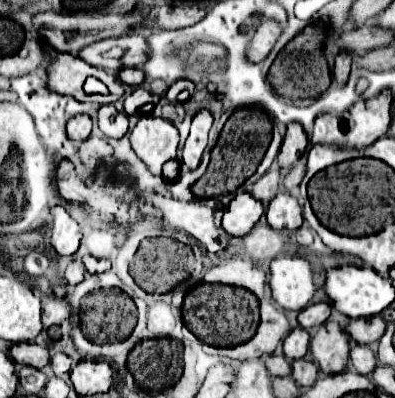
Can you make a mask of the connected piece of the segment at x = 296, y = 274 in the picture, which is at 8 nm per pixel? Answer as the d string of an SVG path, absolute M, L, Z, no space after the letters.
M279 257L271 263L273 299L293 311L303 311L313 299L317 287L313 283L311 263L303 257Z

